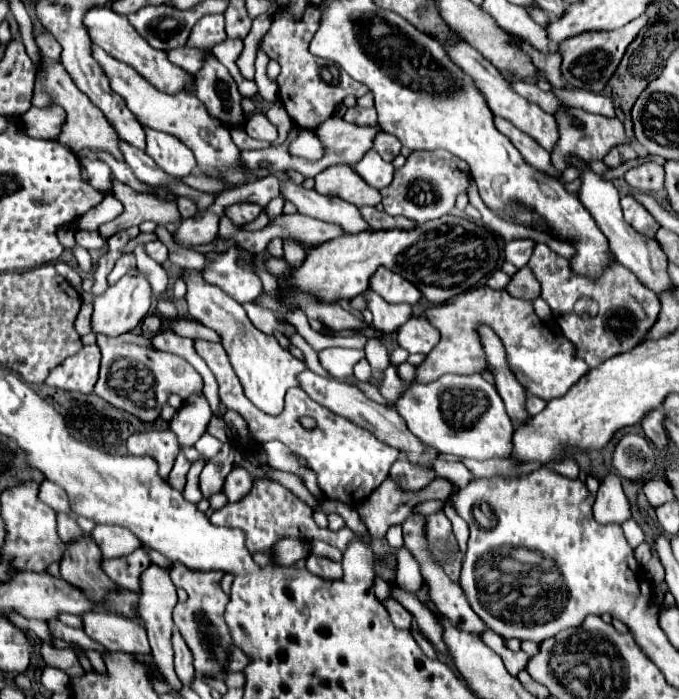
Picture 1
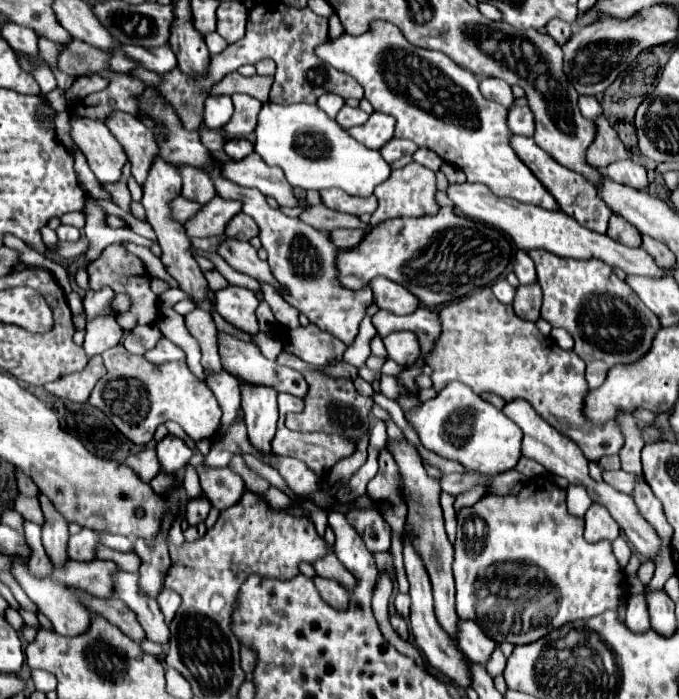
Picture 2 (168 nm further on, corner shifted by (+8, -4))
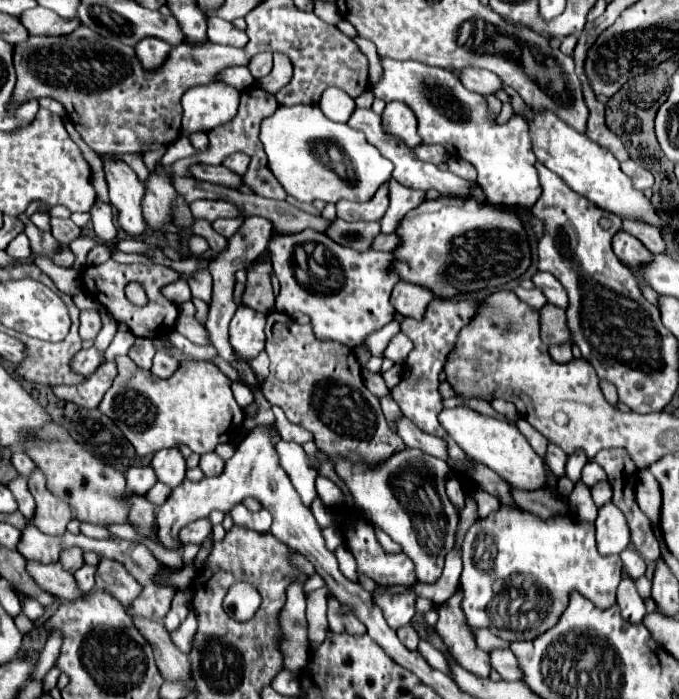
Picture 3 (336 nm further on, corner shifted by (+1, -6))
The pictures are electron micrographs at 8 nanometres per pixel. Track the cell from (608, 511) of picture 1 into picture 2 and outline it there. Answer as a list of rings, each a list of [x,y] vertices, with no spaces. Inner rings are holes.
[[[592,503],[590,509],[586,511],[586,531],[584,531],[584,539],[588,543],[598,543],[598,541],[614,541],[616,537],[620,537],[620,527],[616,525],[616,521],[612,519],[612,515],[608,513],[608,509],[600,503]]]

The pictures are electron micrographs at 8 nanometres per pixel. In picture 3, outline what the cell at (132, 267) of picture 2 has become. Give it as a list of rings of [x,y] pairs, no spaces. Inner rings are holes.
[[[113,259],[101,263],[101,265],[89,265],[83,269],[81,273],[81,279],[83,279],[83,291],[89,293],[91,297],[95,297],[119,323],[127,325],[135,337],[147,337],[147,339],[161,339],[169,333],[169,329],[175,327],[175,321],[177,321],[177,305],[167,301],[159,289],[175,279],[179,279],[179,275],[165,267],[165,265],[125,265],[125,263],[117,263]],[[127,283],[143,283],[143,289],[147,291],[147,305],[139,307],[139,305],[133,305],[127,295],[125,295],[125,287]]]

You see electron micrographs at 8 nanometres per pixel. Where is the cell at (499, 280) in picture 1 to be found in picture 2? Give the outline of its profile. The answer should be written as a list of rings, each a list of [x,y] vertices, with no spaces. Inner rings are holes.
[[[504,277],[496,279],[494,285],[492,285],[492,291],[496,293],[496,297],[504,303],[512,303],[514,301],[514,295],[516,295],[516,287],[512,287],[508,281],[504,281]]]

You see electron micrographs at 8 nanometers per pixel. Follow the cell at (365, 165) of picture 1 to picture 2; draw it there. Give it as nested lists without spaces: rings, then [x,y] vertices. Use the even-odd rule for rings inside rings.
[[[264,103],[258,115],[254,149],[268,165],[280,167],[292,187],[306,191],[338,187],[348,195],[364,197],[372,195],[374,189],[384,183],[392,171],[392,167],[382,159],[380,151],[364,147],[318,105],[308,103]]]

